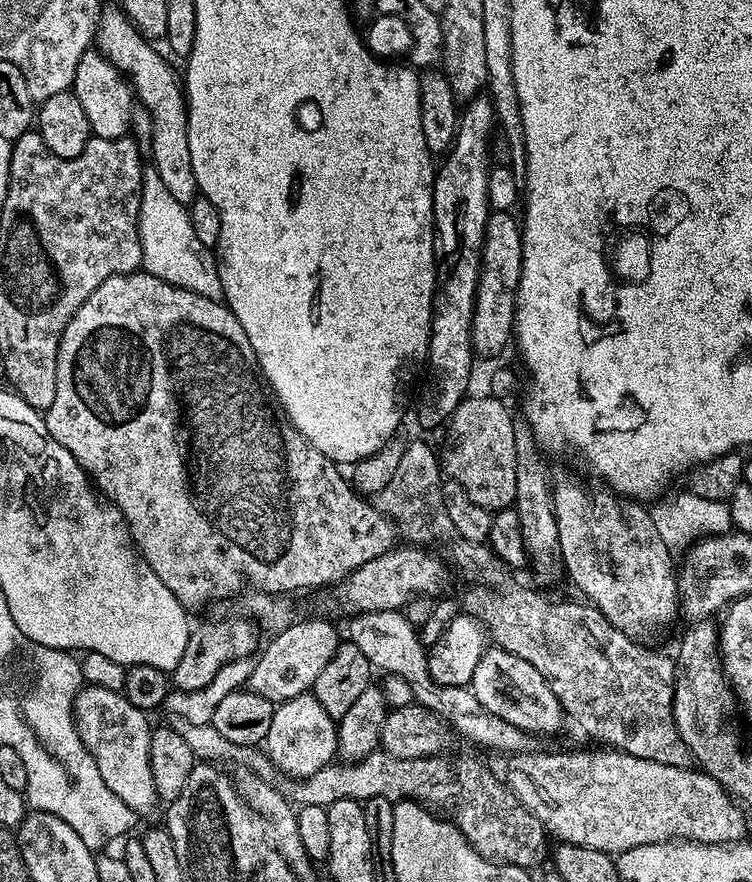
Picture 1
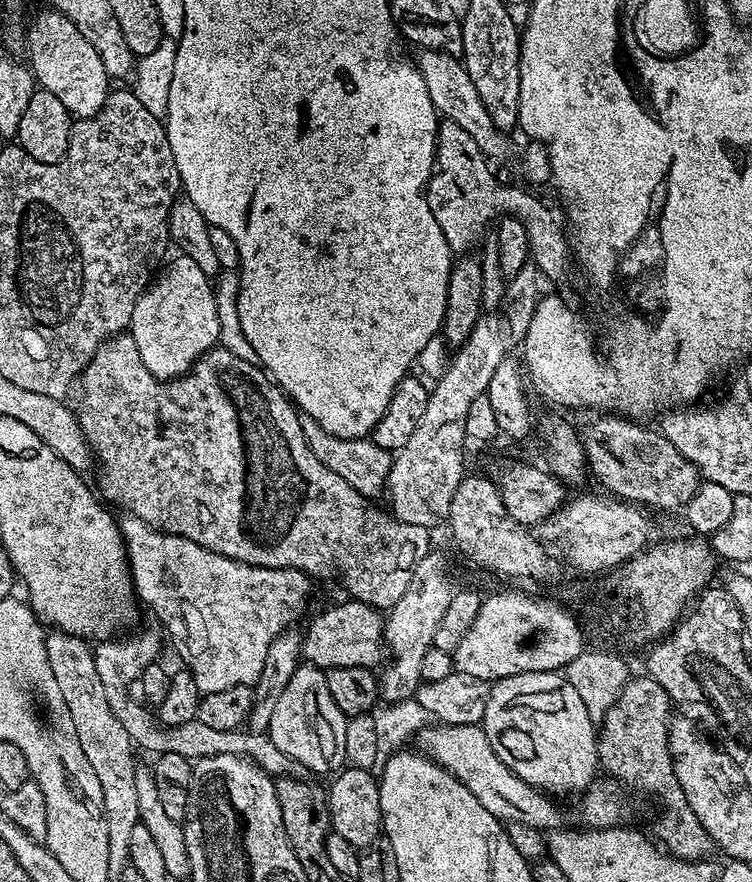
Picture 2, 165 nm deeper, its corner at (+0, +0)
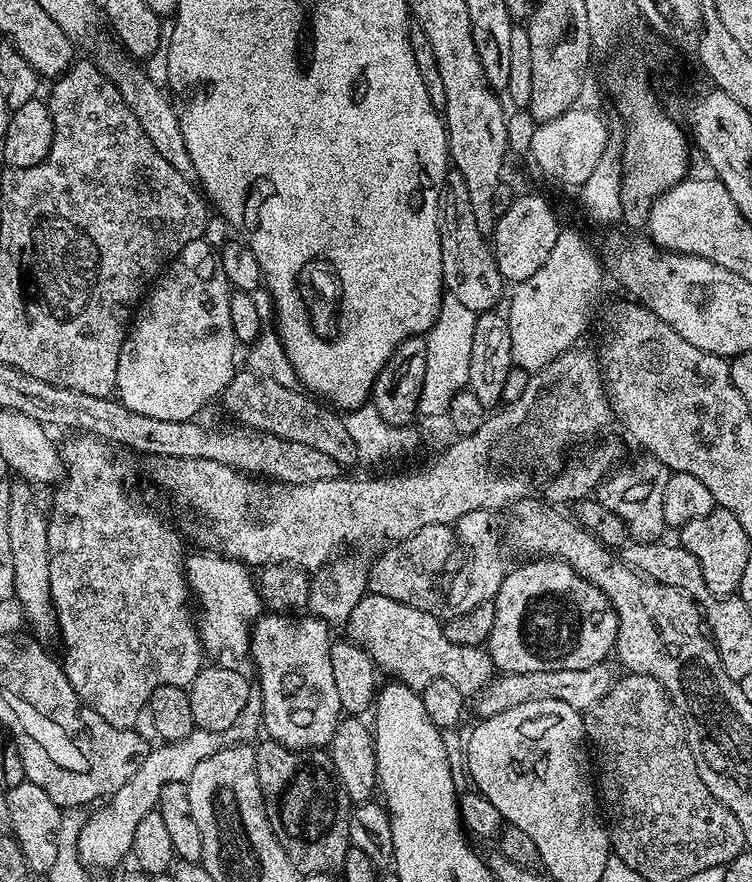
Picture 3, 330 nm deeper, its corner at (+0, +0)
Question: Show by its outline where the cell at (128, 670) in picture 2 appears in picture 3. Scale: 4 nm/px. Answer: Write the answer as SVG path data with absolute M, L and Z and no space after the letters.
M76 434L62 444L62 455L66 475L62 486L55 489L56 497L52 500L52 512L50 508L50 519L48 521L48 549L50 550L50 592L52 604L56 608L56 622L58 625L58 640L64 643L64 656L62 655L62 667L70 686L82 698L90 710L102 714L106 722L115 728L132 728L135 725L138 714L145 711L152 693L158 686L185 687L191 684L192 679L199 674L200 669L205 667L206 653L203 644L200 643L200 630L194 619L194 608L190 603L190 589L188 577L184 574L186 563L186 551L184 552L185 537L175 532L162 517L148 508L132 501L128 493L128 484L124 481L124 475L128 468L120 460L112 457L113 449L107 440L98 436L87 434Z

